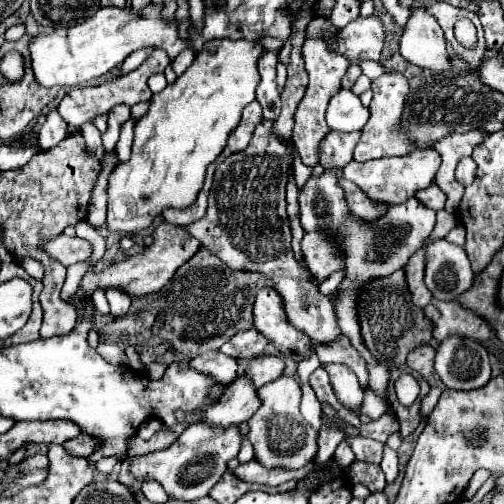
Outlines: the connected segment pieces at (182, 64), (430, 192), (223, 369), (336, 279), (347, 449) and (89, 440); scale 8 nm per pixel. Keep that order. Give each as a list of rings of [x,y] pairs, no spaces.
[[[187,51],[187,53],[181,53],[181,55],[178,55],[172,63],[172,69],[175,74],[177,76],[182,75],[193,63],[194,59],[195,53],[191,53],[191,51]]]
[[[431,183],[427,189],[417,191],[417,199],[419,199],[423,205],[427,205],[429,209],[439,211],[439,209],[443,209],[443,205],[445,205],[445,201],[447,201],[447,195],[445,195],[435,183]]]
[[[219,351],[203,353],[195,359],[191,359],[189,363],[197,371],[211,375],[217,381],[223,381],[225,385],[237,377],[237,369],[239,369],[239,361],[235,361],[235,357],[227,357],[225,353],[219,353]]]
[[[340,270],[333,274],[331,274],[327,279],[325,279],[321,285],[319,286],[319,292],[322,295],[328,296],[329,294],[333,293],[337,286],[341,283],[344,278],[344,271]]]
[[[343,441],[339,447],[337,447],[334,453],[334,459],[337,460],[337,464],[341,467],[349,467],[355,460],[355,455],[351,449],[351,445],[347,441]]]
[[[79,435],[67,443],[63,443],[63,447],[71,453],[71,455],[77,455],[77,457],[89,457],[91,453],[95,453],[95,449],[99,447],[99,439],[95,437],[89,437],[89,435]]]

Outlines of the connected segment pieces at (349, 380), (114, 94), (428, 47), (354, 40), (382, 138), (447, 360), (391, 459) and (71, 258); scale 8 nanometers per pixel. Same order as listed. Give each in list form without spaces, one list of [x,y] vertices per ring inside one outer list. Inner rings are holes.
[[[327,365],[327,373],[331,375],[331,385],[343,405],[349,409],[357,409],[363,401],[363,389],[359,389],[357,377],[349,373],[347,367],[343,365]]]
[[[153,51],[153,55],[139,67],[139,69],[135,69],[135,71],[131,71],[131,73],[127,73],[127,75],[123,75],[123,77],[119,77],[119,79],[113,79],[113,81],[109,81],[109,83],[103,83],[103,85],[93,85],[93,87],[75,87],[75,89],[71,89],[63,99],[61,99],[61,103],[59,103],[59,115],[69,123],[69,125],[75,125],[75,127],[79,127],[79,125],[83,125],[85,121],[93,121],[97,115],[105,115],[105,113],[109,113],[109,109],[113,107],[113,105],[117,105],[117,103],[127,103],[127,105],[135,105],[135,103],[139,103],[139,101],[145,101],[145,91],[149,91],[149,89],[145,89],[145,83],[147,83],[147,79],[151,77],[151,75],[155,75],[155,73],[163,73],[163,69],[167,67],[167,63],[169,63],[169,59],[167,59],[167,53],[165,51]]]
[[[411,7],[411,15],[405,23],[405,31],[399,41],[401,55],[419,67],[427,67],[435,73],[449,69],[449,59],[445,53],[443,29],[437,19],[423,7]]]
[[[375,15],[357,17],[339,31],[339,43],[329,43],[331,49],[341,51],[349,61],[369,59],[379,61],[385,43],[385,27]]]
[[[384,74],[377,79],[372,80],[371,89],[373,97],[369,106],[370,118],[365,125],[365,131],[361,131],[361,141],[356,145],[353,152],[355,161],[369,161],[369,159],[379,159],[379,157],[389,157],[389,155],[405,155],[413,151],[413,145],[407,143],[411,141],[403,131],[397,129],[399,113],[403,111],[403,101],[405,95],[409,93],[409,83],[403,75]]]
[[[445,337],[435,351],[435,371],[449,389],[481,389],[491,379],[489,351],[467,337]]]
[[[385,445],[385,455],[383,455],[383,461],[381,461],[381,469],[387,477],[387,483],[395,483],[395,479],[399,477],[399,465],[397,465],[397,453],[393,449],[389,449]]]
[[[59,235],[51,241],[45,241],[43,249],[53,257],[57,259],[59,263],[63,263],[65,267],[69,265],[75,265],[75,263],[83,263],[91,257],[91,243],[85,241],[85,239],[79,239],[79,237],[65,237],[65,235]]]

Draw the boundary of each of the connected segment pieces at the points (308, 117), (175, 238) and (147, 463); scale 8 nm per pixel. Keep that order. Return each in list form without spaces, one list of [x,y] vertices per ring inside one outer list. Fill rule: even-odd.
[[[315,17],[307,26],[307,40],[302,46],[302,56],[307,75],[309,75],[309,85],[307,85],[305,97],[301,99],[301,103],[295,111],[295,127],[293,127],[293,145],[297,147],[303,163],[311,165],[311,167],[317,165],[315,149],[317,149],[319,141],[327,135],[327,131],[330,131],[327,123],[325,123],[327,103],[341,89],[341,77],[345,75],[345,71],[349,67],[349,61],[345,57],[339,57],[339,53],[331,53],[331,49],[327,49],[327,45],[323,45],[325,43],[323,39],[311,39],[322,38],[322,33],[325,31],[335,32],[335,29],[329,23],[329,19],[325,19],[325,17]]]
[[[163,221],[155,229],[155,233],[153,233],[153,243],[149,247],[145,247],[143,253],[137,253],[137,255],[129,257],[129,259],[123,259],[119,263],[113,263],[111,267],[107,267],[103,271],[87,273],[83,277],[83,281],[81,281],[79,291],[73,295],[73,301],[71,303],[75,305],[75,299],[77,297],[83,297],[83,295],[89,297],[95,291],[95,287],[103,287],[103,289],[107,289],[107,287],[123,287],[123,291],[127,291],[129,295],[155,293],[155,291],[159,291],[175,275],[175,271],[183,263],[187,263],[189,257],[193,257],[197,253],[199,247],[201,247],[199,241],[193,235],[189,235],[185,229],[175,227],[175,225]]]
[[[193,423],[171,447],[131,457],[129,473],[141,481],[155,479],[157,483],[161,483],[169,497],[183,501],[201,499],[207,497],[213,485],[221,479],[221,475],[227,469],[227,463],[237,457],[241,443],[243,437],[239,425],[231,425],[231,429],[215,429],[211,425]]]

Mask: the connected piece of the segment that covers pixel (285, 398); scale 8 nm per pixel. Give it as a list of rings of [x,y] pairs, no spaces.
[[[283,375],[277,381],[271,381],[259,389],[261,407],[257,413],[247,421],[249,423],[249,441],[255,447],[255,459],[267,469],[303,469],[315,459],[317,453],[317,431],[301,417],[299,403],[301,403],[301,389],[299,383]]]

